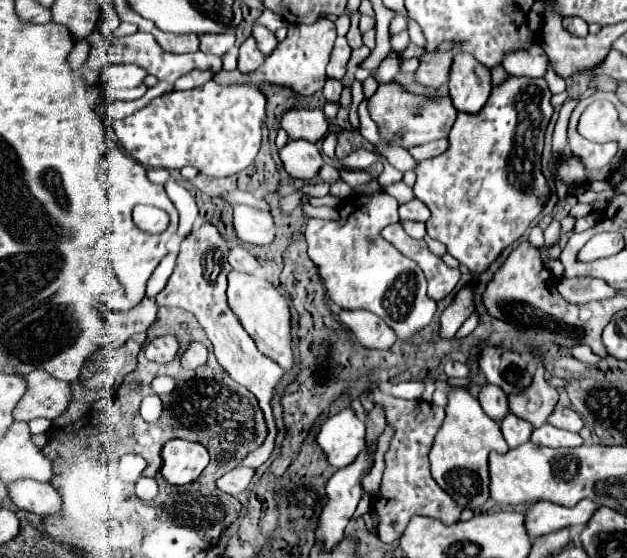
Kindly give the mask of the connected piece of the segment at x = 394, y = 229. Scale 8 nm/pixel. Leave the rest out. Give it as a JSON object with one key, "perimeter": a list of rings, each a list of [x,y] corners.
{"perimeter":[[[391,224],[383,230],[383,238],[387,238],[387,242],[391,242],[399,252],[407,254],[407,258],[415,260],[421,270],[425,270],[425,278],[429,282],[429,294],[435,300],[443,300],[459,282],[461,272],[457,268],[451,268],[443,262],[443,258],[435,256],[425,240],[415,240],[411,238],[401,224]]]}

